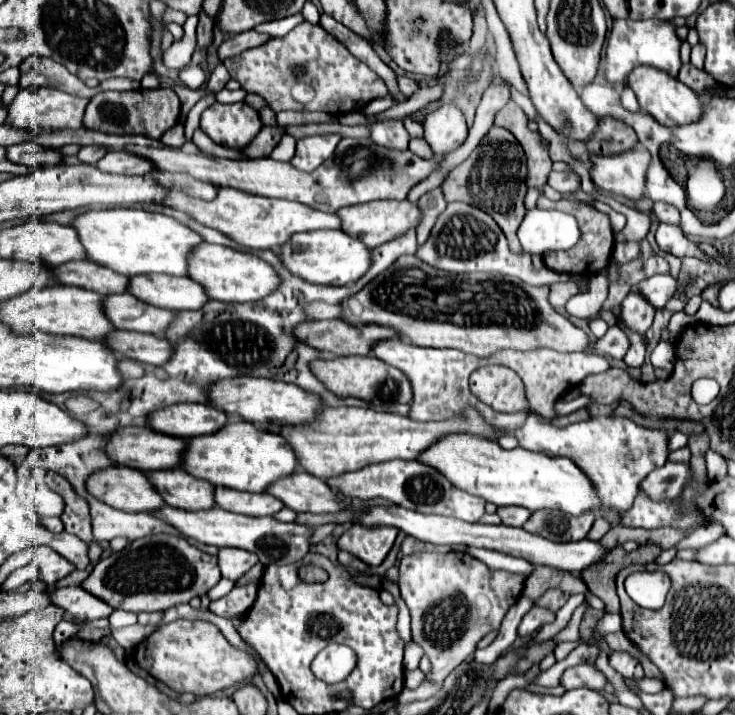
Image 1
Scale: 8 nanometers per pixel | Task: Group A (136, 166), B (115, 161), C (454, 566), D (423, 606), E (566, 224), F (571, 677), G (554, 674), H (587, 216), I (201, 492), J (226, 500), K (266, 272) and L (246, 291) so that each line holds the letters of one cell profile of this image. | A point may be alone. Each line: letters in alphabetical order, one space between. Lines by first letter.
A B
C D
E
F
G
H
I
J
K L

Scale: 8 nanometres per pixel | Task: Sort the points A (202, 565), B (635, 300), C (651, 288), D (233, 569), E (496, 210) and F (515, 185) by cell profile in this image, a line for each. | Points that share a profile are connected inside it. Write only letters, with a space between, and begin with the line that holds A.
A
B
C
D
E F

